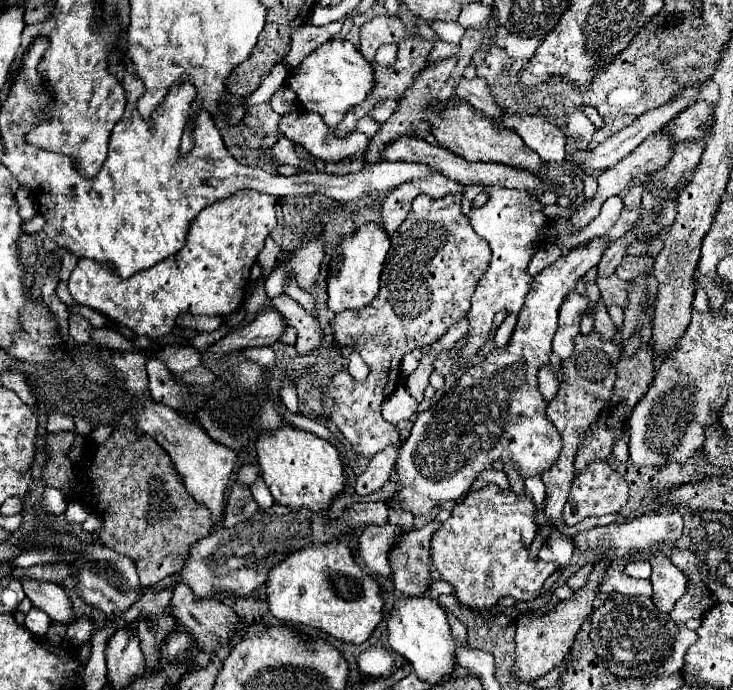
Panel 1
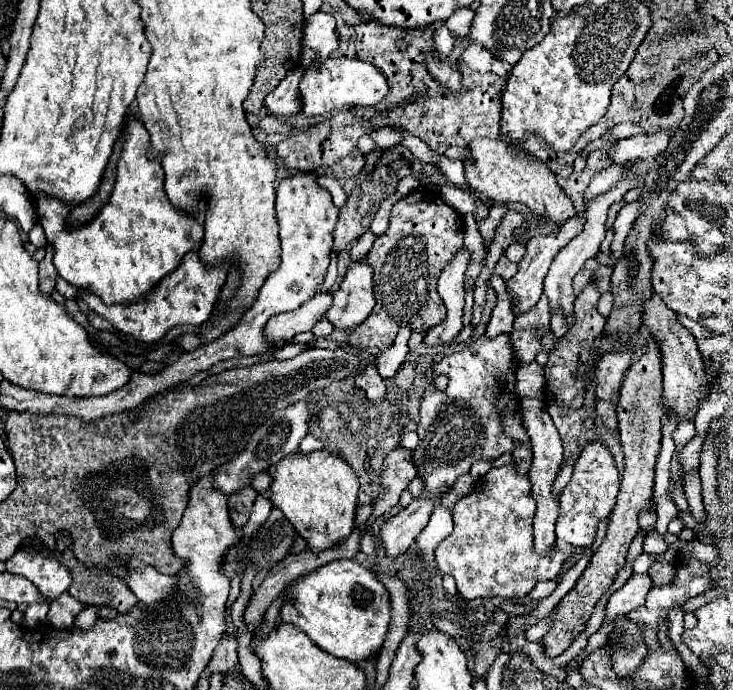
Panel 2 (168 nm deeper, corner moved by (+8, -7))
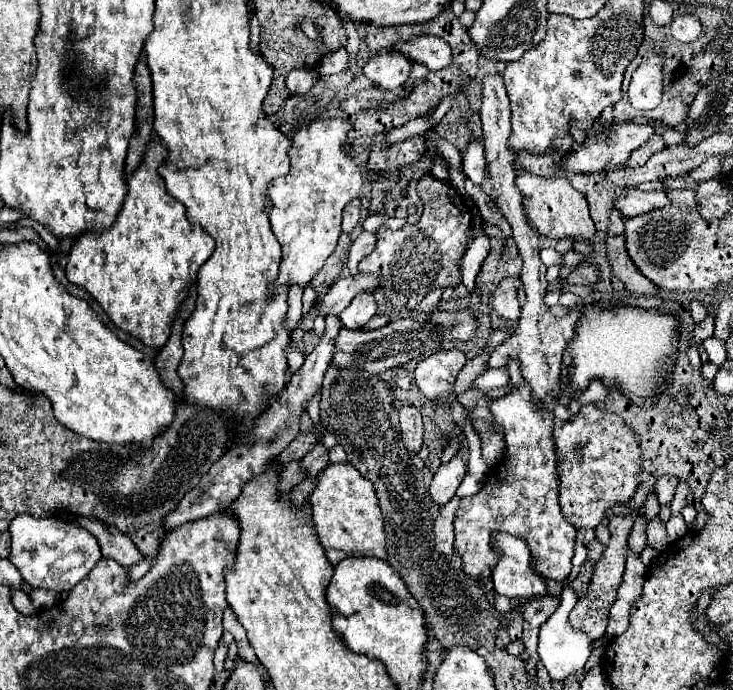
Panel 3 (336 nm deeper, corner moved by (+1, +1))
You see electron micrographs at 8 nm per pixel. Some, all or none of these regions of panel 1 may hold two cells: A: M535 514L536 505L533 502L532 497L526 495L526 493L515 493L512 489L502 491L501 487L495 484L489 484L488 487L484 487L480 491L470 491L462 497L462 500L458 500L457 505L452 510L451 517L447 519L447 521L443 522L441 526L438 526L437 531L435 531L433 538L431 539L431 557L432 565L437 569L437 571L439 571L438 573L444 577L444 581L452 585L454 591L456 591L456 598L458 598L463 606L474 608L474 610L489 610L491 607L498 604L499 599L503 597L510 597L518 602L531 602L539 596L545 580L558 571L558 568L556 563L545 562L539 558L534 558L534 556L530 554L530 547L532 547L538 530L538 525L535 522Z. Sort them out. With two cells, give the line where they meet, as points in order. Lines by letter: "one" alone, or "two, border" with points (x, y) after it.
A: one

